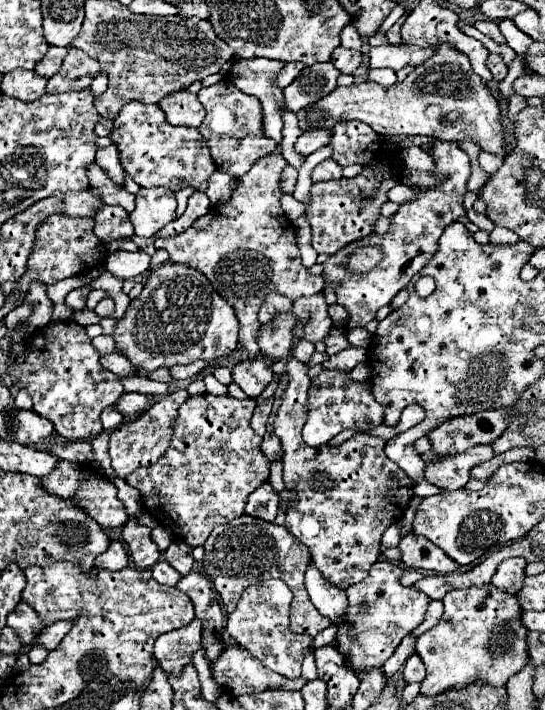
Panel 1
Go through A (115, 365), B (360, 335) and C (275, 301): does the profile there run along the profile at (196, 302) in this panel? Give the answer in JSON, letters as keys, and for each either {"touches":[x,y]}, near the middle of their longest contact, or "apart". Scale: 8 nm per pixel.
{"A":{"touches":[127,359]},"B":"apart","C":"apart"}

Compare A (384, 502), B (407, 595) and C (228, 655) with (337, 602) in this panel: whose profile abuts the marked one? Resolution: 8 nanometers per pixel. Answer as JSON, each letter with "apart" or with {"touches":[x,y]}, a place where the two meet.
{"A":{"touches":[326,577]},"B":{"touches":[346,607]},"C":"apart"}

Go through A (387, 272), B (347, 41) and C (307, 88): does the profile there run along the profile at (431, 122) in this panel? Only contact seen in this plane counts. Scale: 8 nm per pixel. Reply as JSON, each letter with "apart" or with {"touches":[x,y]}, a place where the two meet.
{"A":{"touches":[444,140]},"B":"apart","C":{"touches":[317,100]}}

